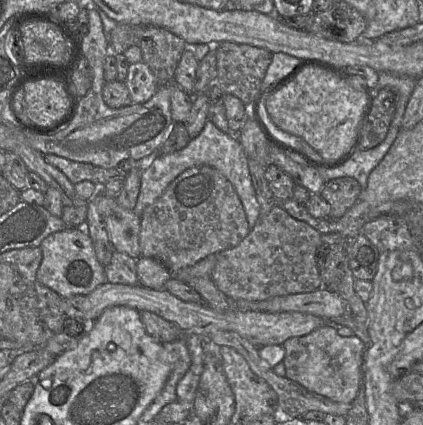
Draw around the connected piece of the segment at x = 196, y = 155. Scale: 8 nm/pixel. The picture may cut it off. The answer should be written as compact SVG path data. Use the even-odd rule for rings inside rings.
M207 121L201 133L191 139L184 148L170 154L155 156L144 165L139 194L132 210L140 216L143 210L155 202L178 175L191 167L203 165L216 169L231 183L243 205L249 228L253 228L260 217L260 205L252 183L248 158L237 136L220 131L211 121Z

